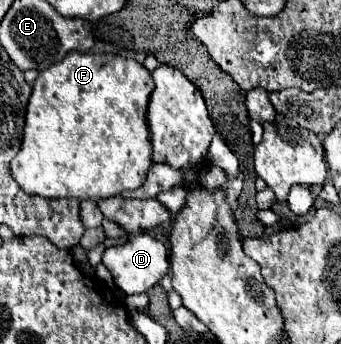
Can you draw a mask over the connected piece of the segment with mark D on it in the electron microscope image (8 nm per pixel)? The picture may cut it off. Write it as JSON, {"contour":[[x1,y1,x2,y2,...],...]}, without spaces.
{"contour":[[132,234,126,244,106,248,102,262,104,262,106,268,112,272,114,284,116,284,120,290,124,290,128,296,130,296,130,294,146,292,148,288,152,288,154,284,158,284,158,282,168,274,168,270,170,270,166,246,164,246,160,240,152,238,150,234]]}

